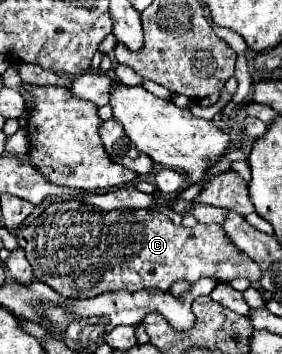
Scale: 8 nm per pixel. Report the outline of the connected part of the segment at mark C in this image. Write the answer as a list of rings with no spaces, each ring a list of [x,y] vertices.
[[[58,200],[52,202],[40,216],[18,232],[20,248],[26,252],[26,260],[34,270],[34,278],[56,290],[64,298],[92,298],[94,294],[114,290],[170,290],[174,282],[186,280],[190,284],[200,278],[212,278],[222,284],[230,284],[236,278],[250,282],[260,280],[258,264],[228,238],[220,224],[196,224],[192,228],[176,226],[166,214],[150,208],[118,208],[112,212],[98,210],[80,200]]]

